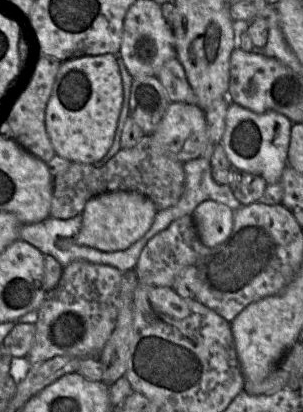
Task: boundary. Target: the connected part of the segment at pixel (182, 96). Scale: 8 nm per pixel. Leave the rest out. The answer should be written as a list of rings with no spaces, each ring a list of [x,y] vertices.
[[[178,58],[168,60],[158,72],[156,78],[165,88],[170,102],[198,104],[198,98],[189,84]]]

